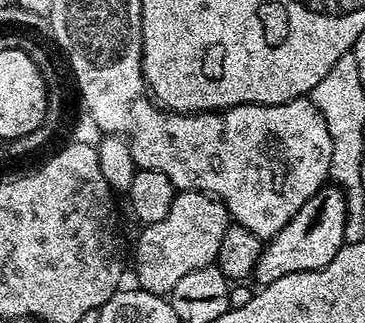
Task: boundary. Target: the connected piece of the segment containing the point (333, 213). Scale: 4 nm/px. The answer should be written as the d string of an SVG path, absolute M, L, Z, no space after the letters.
M332 183L323 185L320 191L303 203L303 207L292 216L291 222L262 246L254 273L256 282L258 280L258 284L267 286L287 274L319 270L331 263L346 242L348 213L344 190Z

